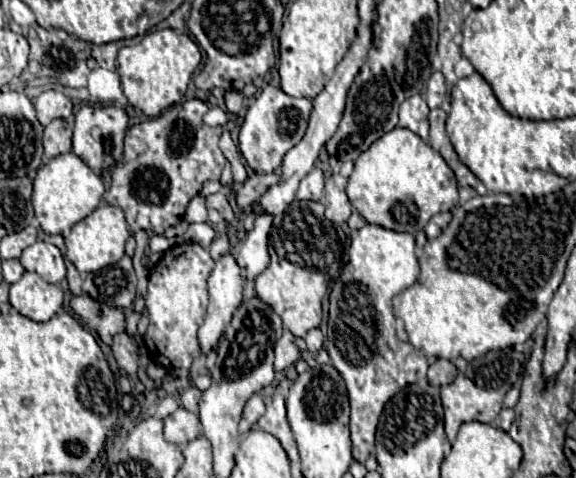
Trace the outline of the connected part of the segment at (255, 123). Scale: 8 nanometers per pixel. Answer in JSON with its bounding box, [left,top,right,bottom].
[239,85,311,173]

